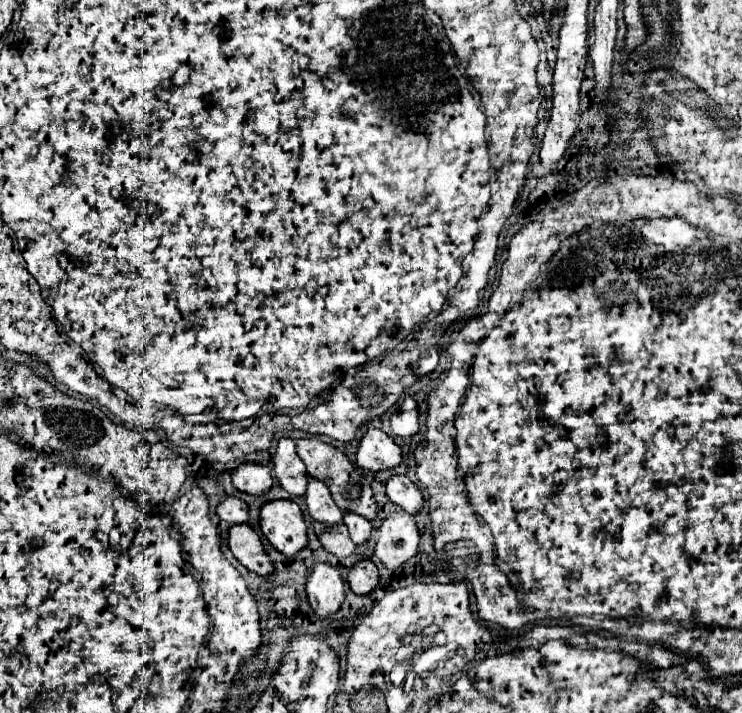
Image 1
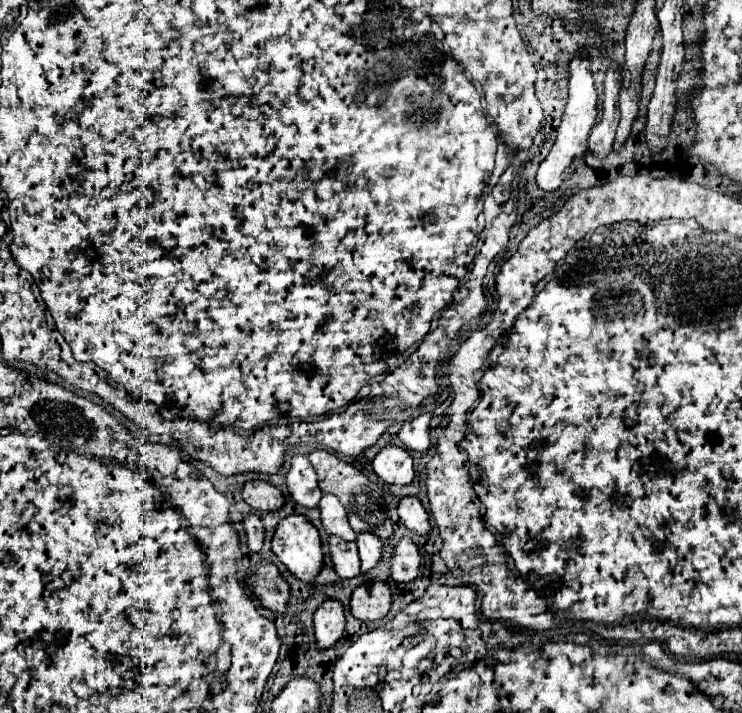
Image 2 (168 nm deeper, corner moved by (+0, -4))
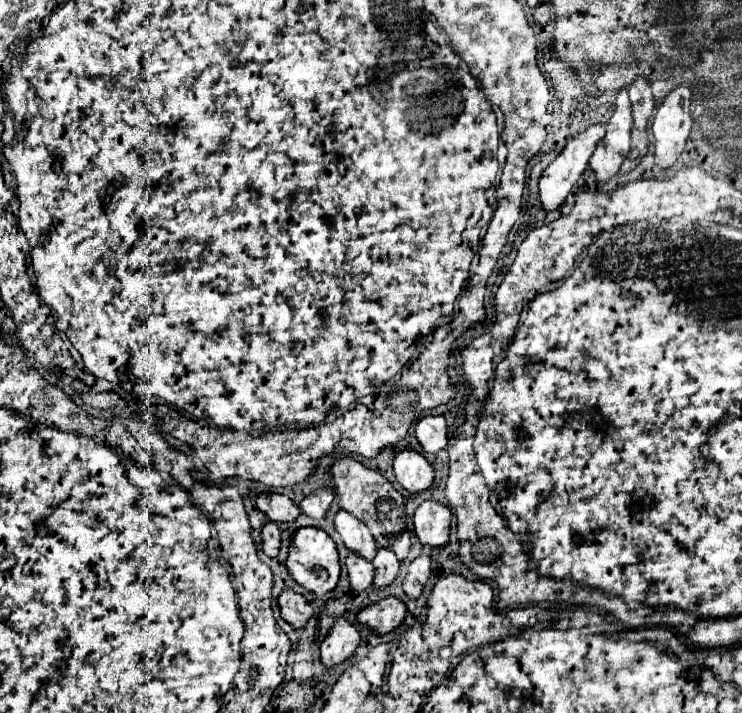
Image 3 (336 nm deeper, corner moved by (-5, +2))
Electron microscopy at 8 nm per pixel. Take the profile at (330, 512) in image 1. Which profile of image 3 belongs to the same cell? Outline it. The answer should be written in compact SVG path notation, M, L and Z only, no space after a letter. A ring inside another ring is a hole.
M341 509L335 515L335 531L341 535L347 549L359 553L361 557L367 557L369 561L373 559L373 553L377 551L377 543L363 521Z

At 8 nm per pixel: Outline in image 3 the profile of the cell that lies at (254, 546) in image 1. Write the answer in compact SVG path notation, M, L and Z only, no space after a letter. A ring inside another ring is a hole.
M283 589L283 593L277 597L277 603L281 609L281 617L287 623L291 623L295 629L305 627L305 623L313 615L313 609L305 601L305 597L295 593L293 589Z

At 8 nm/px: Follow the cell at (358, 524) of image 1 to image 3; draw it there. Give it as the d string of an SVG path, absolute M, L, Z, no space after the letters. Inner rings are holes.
M379 547L377 555L373 559L373 567L375 567L375 579L373 579L373 583L377 587L385 587L385 585L389 585L395 579L397 571L399 571L399 559L395 557L393 549Z

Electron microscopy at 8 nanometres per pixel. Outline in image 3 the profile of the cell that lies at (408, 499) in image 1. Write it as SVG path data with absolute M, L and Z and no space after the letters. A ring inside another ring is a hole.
M423 501L415 509L413 523L421 545L439 547L449 541L449 525L451 525L449 507L437 501Z

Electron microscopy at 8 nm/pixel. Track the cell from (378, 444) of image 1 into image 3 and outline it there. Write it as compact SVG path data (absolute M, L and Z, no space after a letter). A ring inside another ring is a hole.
M401 449L395 453L393 471L397 483L407 491L423 491L433 483L433 467L413 449Z

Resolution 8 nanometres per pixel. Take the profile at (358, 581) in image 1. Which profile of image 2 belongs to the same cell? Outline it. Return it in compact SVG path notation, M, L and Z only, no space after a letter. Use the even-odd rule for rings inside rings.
M382 581L362 585L352 593L350 613L360 621L378 621L390 611L390 589Z

